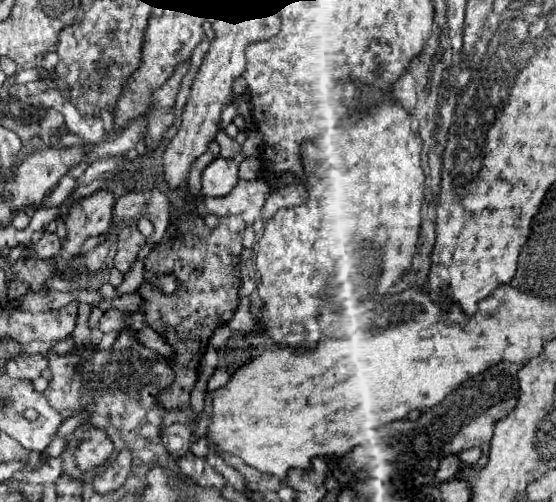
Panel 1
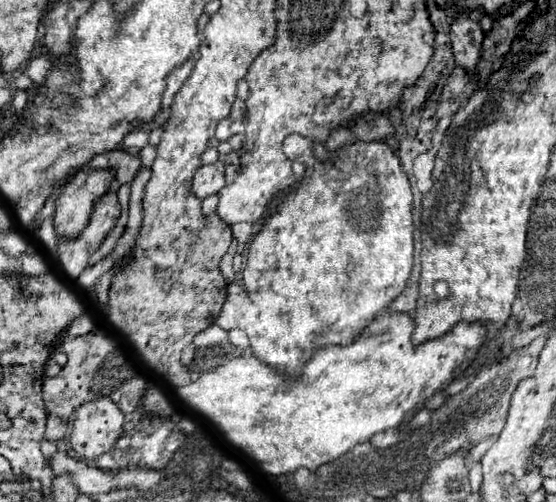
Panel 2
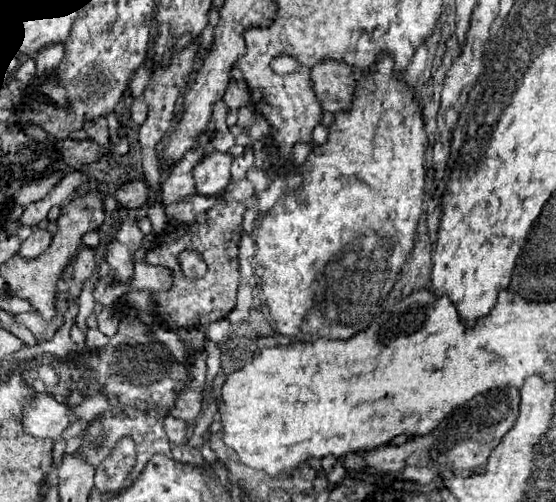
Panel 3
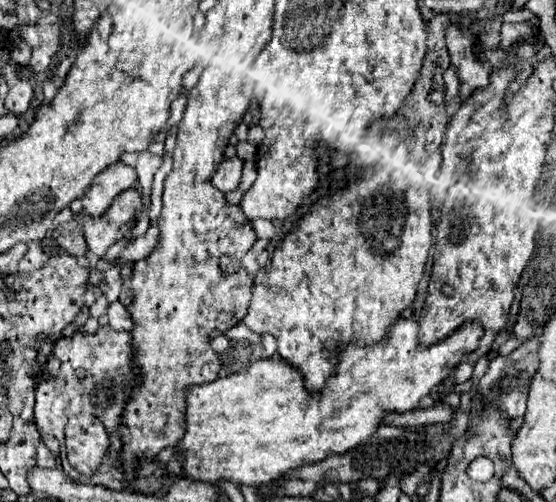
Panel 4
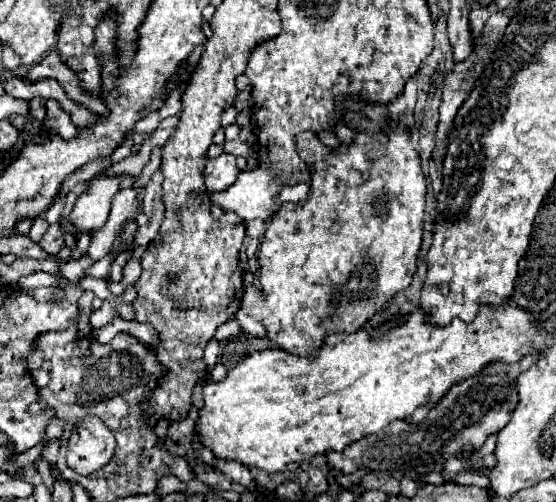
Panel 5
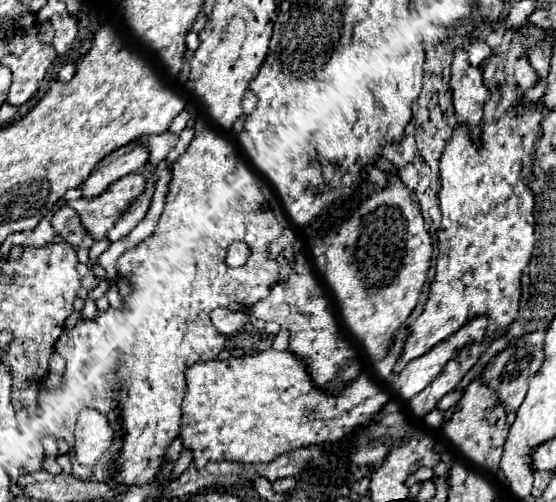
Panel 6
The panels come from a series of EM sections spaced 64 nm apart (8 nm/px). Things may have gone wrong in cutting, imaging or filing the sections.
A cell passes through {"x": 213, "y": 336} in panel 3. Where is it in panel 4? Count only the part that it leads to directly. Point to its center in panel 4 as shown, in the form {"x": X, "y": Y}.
{"x": 240, "y": 333}

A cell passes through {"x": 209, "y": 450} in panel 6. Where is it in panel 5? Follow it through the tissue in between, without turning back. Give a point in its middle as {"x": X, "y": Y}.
{"x": 274, "y": 409}

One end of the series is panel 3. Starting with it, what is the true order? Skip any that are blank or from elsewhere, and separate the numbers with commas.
3, 1, 5, 2, 4, 6

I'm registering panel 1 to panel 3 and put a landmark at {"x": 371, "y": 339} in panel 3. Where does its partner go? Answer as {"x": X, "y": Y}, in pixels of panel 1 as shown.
{"x": 371, "y": 324}

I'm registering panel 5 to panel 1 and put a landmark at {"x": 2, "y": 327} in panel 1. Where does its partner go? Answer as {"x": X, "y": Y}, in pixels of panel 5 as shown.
{"x": 2, "y": 322}

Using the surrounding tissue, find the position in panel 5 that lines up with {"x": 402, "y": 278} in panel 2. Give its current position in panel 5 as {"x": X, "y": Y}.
{"x": 408, "y": 278}

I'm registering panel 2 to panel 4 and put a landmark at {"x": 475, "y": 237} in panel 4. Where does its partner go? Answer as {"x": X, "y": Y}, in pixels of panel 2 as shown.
{"x": 463, "y": 240}

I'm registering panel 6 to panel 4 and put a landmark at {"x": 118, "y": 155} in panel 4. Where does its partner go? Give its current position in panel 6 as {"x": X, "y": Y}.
{"x": 126, "y": 140}

